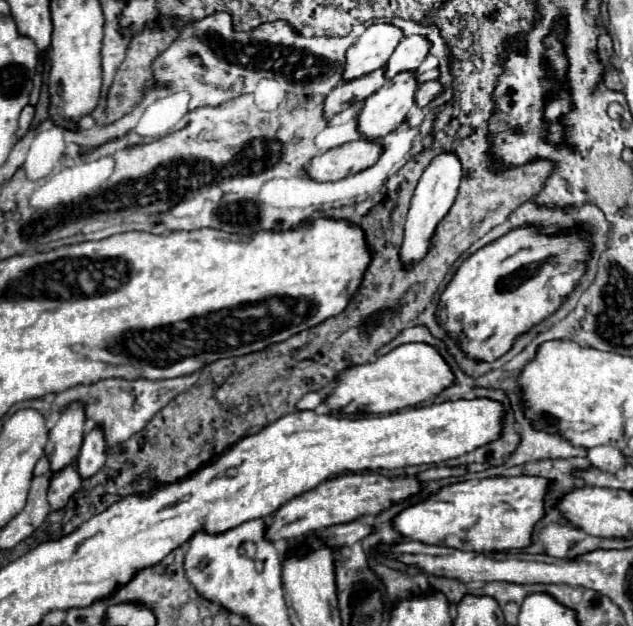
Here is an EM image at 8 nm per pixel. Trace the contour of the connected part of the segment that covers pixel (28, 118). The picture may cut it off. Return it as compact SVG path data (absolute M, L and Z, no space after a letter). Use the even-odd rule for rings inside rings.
M27 105L23 111L21 111L21 119L19 119L19 129L17 129L17 139L21 139L29 127L31 127L31 121L33 121L33 115L35 115L35 109L31 105Z

